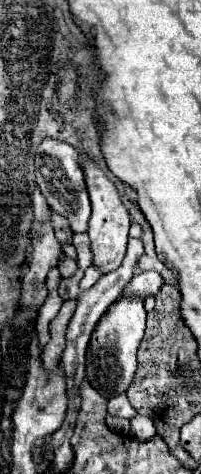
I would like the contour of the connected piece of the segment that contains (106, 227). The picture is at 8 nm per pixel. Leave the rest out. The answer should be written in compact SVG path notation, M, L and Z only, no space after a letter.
M81 154L79 164L83 166L83 174L85 174L85 184L87 184L87 192L91 198L91 220L89 220L89 238L91 238L91 252L93 252L93 264L101 268L101 272L111 272L115 268L121 266L125 250L127 250L127 236L129 236L129 212L127 208L123 208L121 196L115 188L115 184L103 174L103 170L99 168L99 164L95 164L93 158L89 158L87 154Z

